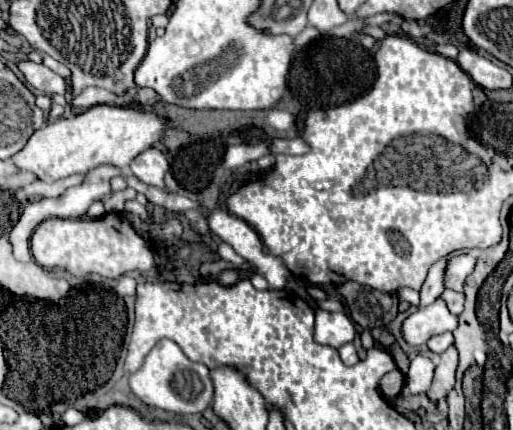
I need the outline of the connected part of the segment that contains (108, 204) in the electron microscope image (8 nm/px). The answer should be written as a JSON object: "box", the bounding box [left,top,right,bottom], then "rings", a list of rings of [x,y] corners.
{"box":[104,191,128,213],"rings":[[[122,191],[108,195],[108,197],[104,199],[106,211],[118,211],[118,213],[124,211],[124,199],[128,199],[128,197],[122,197]]]}

